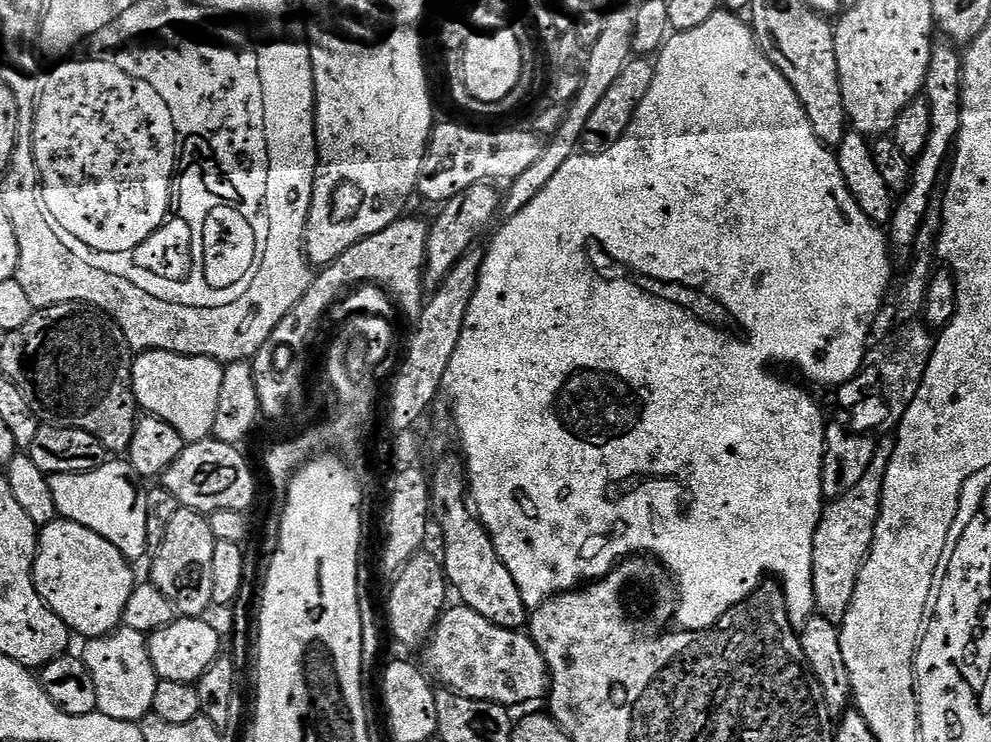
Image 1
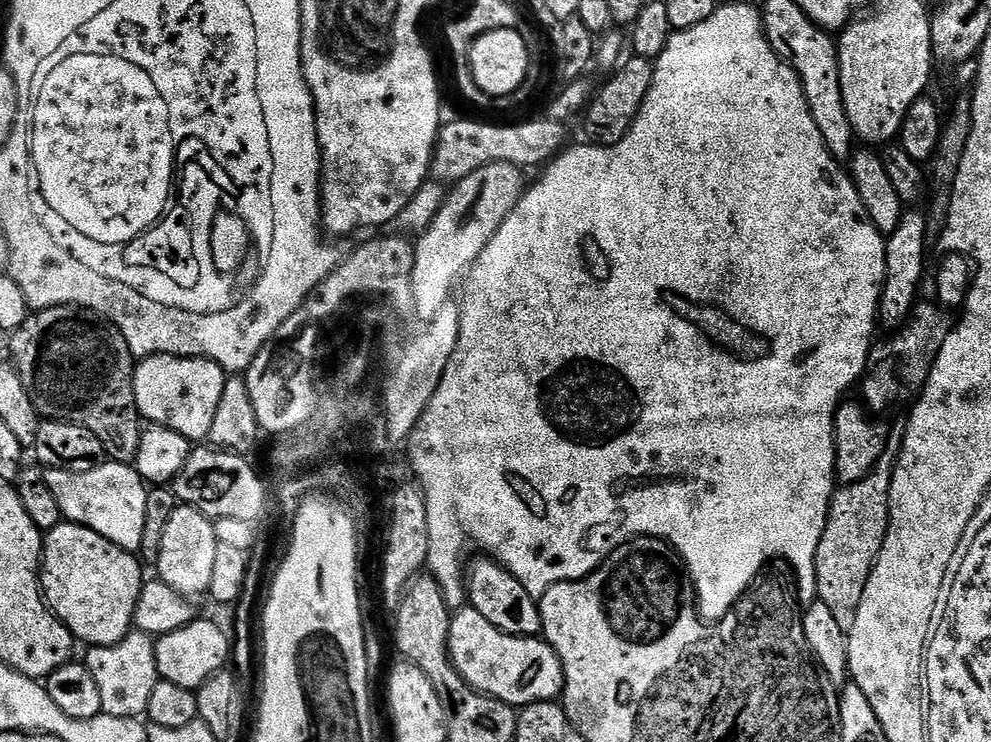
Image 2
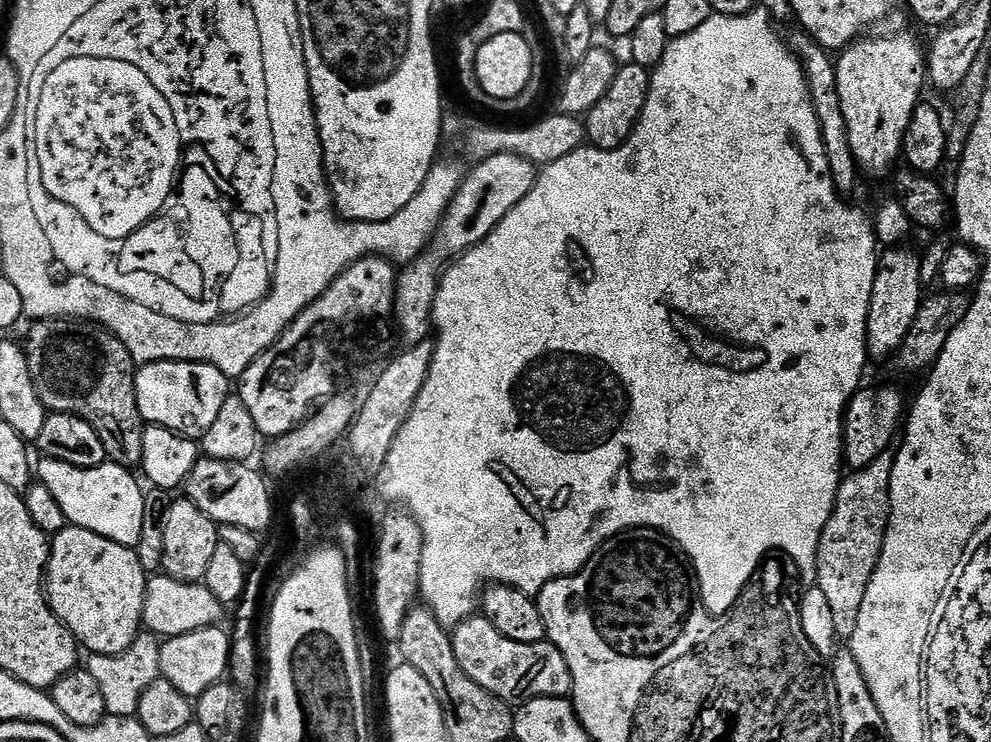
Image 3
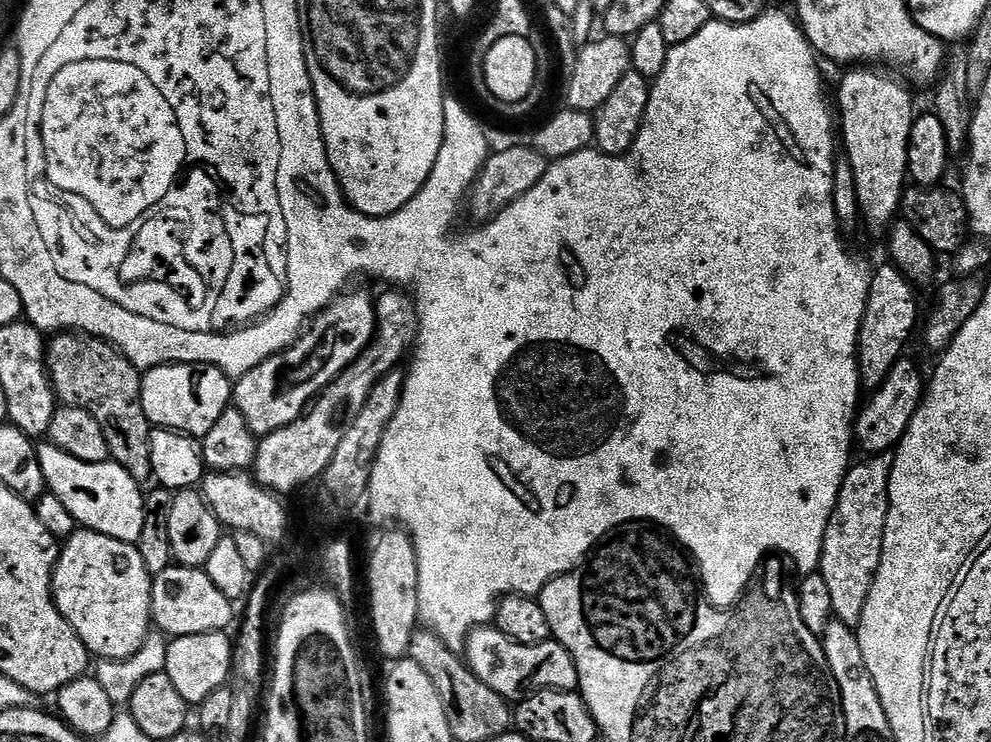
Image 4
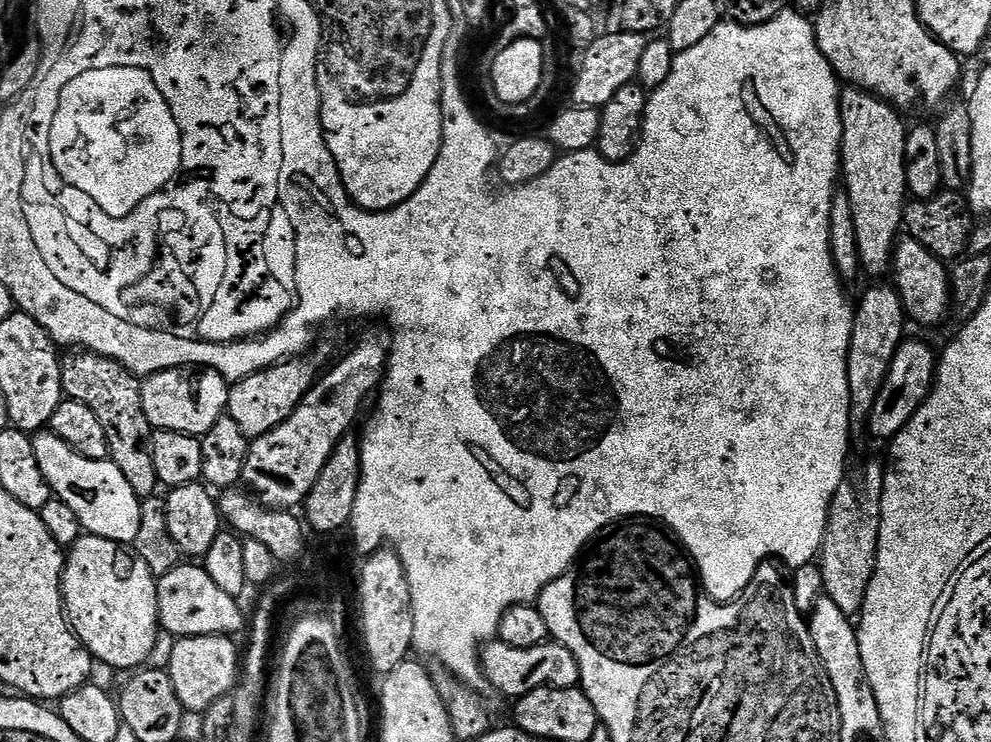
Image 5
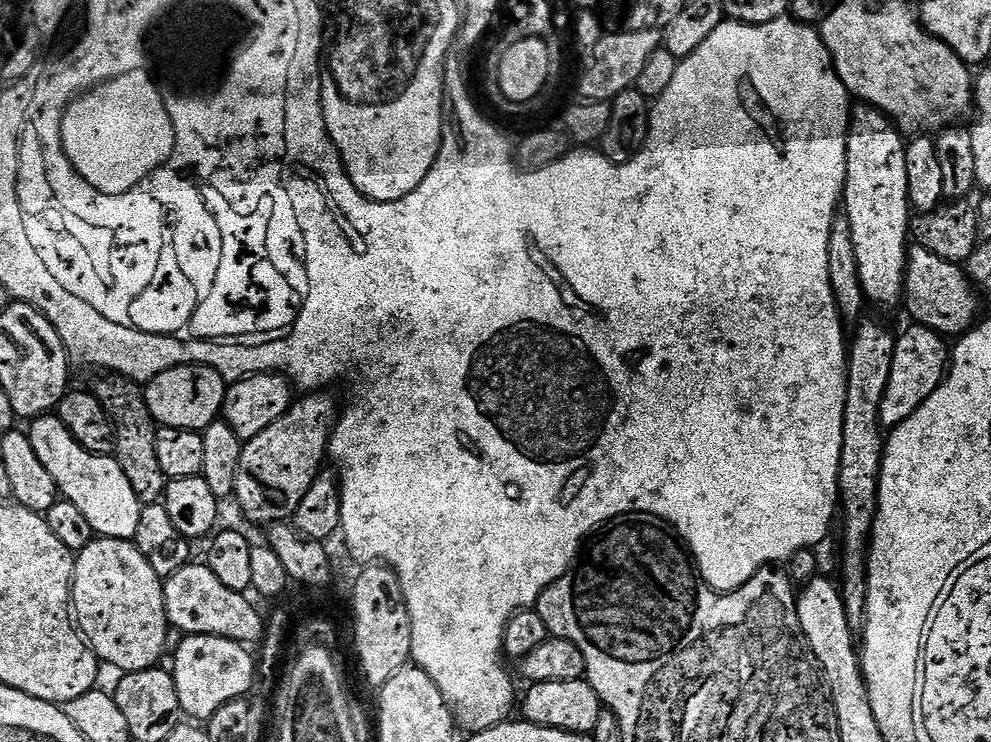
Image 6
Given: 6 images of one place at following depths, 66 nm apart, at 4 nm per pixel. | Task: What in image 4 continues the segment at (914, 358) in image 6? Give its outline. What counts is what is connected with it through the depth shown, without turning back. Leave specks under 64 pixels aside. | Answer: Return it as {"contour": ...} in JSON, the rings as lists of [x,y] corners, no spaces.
{"contour":[[[902,358],[890,370],[886,382],[871,393],[872,401],[859,409],[854,425],[854,440],[864,454],[891,452],[906,434],[914,414],[918,410],[926,391],[925,377],[920,377],[916,364],[909,358]]]}

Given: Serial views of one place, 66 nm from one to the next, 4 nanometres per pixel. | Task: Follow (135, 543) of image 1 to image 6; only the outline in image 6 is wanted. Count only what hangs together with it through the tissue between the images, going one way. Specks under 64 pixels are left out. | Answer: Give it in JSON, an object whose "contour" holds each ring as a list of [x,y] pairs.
{"contour":[[[59,415],[38,416],[27,425],[30,446],[38,454],[42,466],[50,470],[50,478],[60,488],[60,496],[74,502],[82,510],[97,537],[109,540],[132,540],[138,530],[140,499],[134,494],[122,466],[111,455],[95,456],[72,437],[70,430],[60,421]]]}

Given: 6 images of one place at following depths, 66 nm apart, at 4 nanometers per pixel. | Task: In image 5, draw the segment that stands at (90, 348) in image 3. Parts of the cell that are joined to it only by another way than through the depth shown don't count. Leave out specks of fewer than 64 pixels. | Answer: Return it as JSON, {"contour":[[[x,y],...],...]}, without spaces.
{"contour":[[[87,350],[69,351],[69,356],[63,357],[60,369],[62,370],[62,386],[64,395],[70,400],[81,400],[94,415],[98,422],[102,422],[102,430],[106,430],[106,442],[108,443],[108,455],[112,463],[117,464],[130,482],[130,490],[141,498],[157,495],[160,479],[158,470],[154,470],[154,458],[152,457],[152,424],[146,418],[146,410],[142,406],[142,384],[141,381],[118,360],[111,360],[109,356],[100,356],[96,352]]]}

